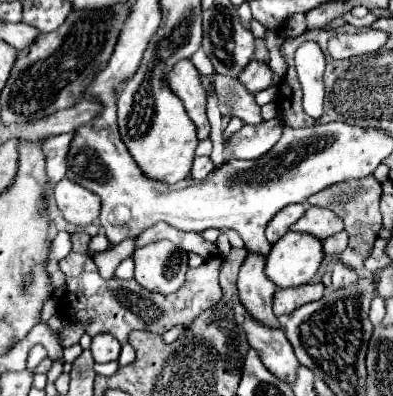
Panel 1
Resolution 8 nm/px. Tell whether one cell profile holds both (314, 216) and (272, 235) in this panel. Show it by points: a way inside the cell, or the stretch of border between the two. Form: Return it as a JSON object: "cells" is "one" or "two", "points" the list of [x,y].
{"cells":"two","points":[[290,230],[291,225],[293,225],[295,221],[298,221],[304,215],[307,206]]}

